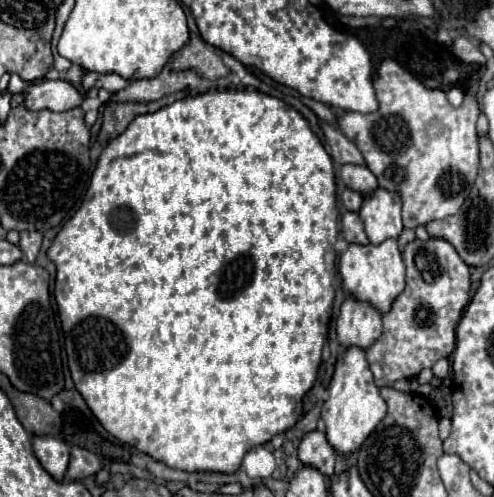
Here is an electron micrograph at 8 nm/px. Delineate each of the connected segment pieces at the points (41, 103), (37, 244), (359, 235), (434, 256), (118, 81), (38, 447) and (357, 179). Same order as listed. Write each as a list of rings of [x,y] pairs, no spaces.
[[[65,79],[41,81],[25,87],[25,105],[29,109],[49,109],[49,111],[69,111],[83,105],[85,93]]]
[[[23,231],[21,233],[19,247],[25,253],[25,259],[29,263],[35,263],[35,257],[37,257],[37,253],[41,249],[41,239],[43,239],[43,235],[39,231]]]
[[[345,211],[341,217],[341,231],[347,243],[369,243],[365,229],[363,229],[363,221],[359,219],[359,215],[355,211]]]
[[[415,239],[405,245],[403,263],[407,265],[407,287],[393,301],[391,311],[383,315],[383,335],[365,351],[379,387],[419,375],[421,369],[447,359],[455,349],[457,321],[469,303],[469,267],[449,241]]]
[[[87,73],[85,75],[85,79],[83,79],[83,89],[87,91],[89,87],[103,87],[103,89],[107,89],[109,93],[117,93],[117,91],[121,91],[125,85],[127,85],[129,81],[127,79],[123,79],[121,75],[117,75],[117,73]]]
[[[35,435],[33,451],[49,475],[53,475],[57,481],[65,477],[65,469],[69,463],[69,447],[65,441],[47,435]]]
[[[355,163],[341,165],[341,179],[347,187],[351,187],[359,193],[367,193],[377,187],[375,175],[365,165],[355,165]]]

